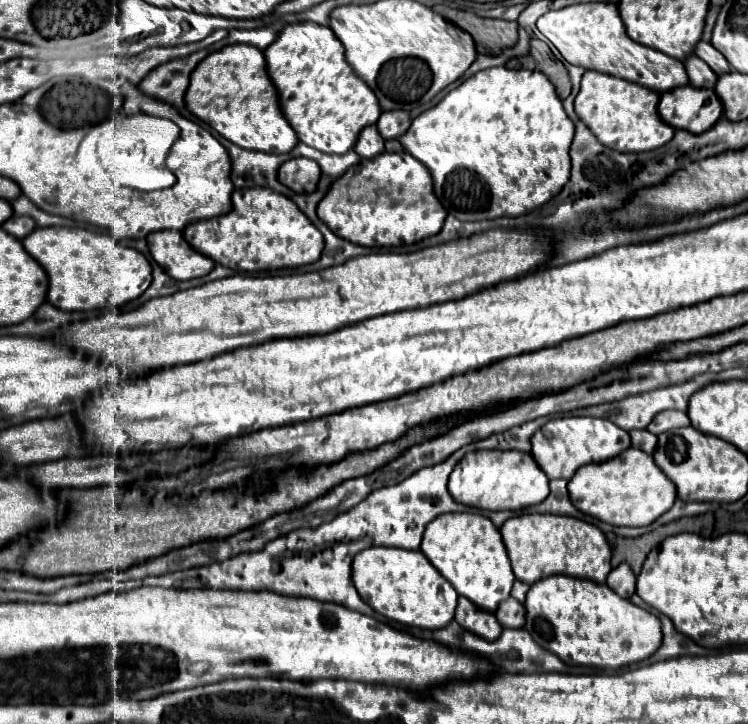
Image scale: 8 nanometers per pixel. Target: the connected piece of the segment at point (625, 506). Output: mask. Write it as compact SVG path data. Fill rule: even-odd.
M628 448L628 452L600 464L586 464L568 482L568 492L578 510L612 526L650 526L668 512L676 500L676 486L672 480L660 472L650 454L638 448Z

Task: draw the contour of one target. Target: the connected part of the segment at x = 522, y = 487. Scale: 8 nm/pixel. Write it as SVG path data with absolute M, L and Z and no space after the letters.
M480 450L466 454L450 474L448 490L454 500L480 510L522 510L548 496L548 476L532 454L520 450Z

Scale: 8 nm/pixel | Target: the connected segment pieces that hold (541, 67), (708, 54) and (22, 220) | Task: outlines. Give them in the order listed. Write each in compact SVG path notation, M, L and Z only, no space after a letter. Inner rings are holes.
M534 40L534 42L530 44L528 56L524 56L524 58L520 60L520 66L532 68L532 70L538 70L538 72L546 74L548 80L556 86L556 92L558 92L558 96L560 96L562 100L570 94L572 84L570 84L570 78L568 78L568 72L566 72L566 68L564 68L564 64L562 64L558 58L554 58L552 50L550 50L544 42Z
M700 40L698 42L698 46L696 46L696 50L694 50L694 54L698 56L698 58L702 58L718 76L720 74L726 74L726 72L730 72L732 68L730 68L730 64L726 62L726 58L710 44L710 42L704 42L704 40Z
M12 216L12 218L8 218L2 224L2 228L8 234L12 234L12 236L16 236L16 238L22 240L24 236L28 236L28 232L32 232L36 228L36 222L30 216Z

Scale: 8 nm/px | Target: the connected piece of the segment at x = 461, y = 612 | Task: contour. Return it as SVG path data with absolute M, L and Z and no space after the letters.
M458 598L454 620L464 630L476 636L484 636L484 640L498 640L502 634L502 626L496 620L496 616L492 612L484 612L482 608L476 608L476 604L472 604L466 598Z

